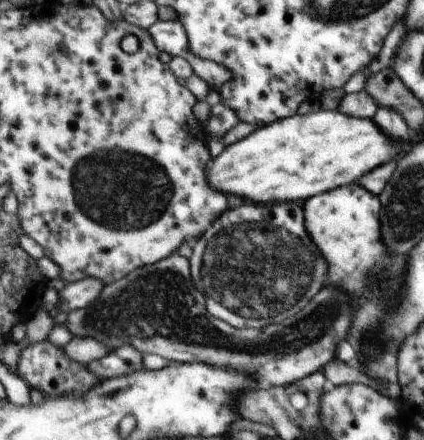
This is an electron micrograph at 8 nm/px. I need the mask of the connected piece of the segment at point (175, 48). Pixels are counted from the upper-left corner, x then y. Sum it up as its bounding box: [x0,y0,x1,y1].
[148,20,189,57]

